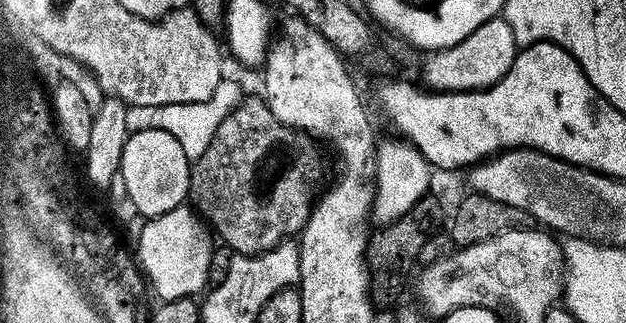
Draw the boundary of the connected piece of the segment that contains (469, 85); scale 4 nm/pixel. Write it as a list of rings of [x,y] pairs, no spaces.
[[[496,17],[485,21],[485,25],[480,25],[478,29],[473,29],[473,33],[465,37],[465,41],[457,41],[457,45],[430,52],[424,58],[427,60],[423,63],[422,82],[434,92],[482,91],[483,88],[501,81],[505,73],[509,73],[509,65],[513,65],[516,54],[513,29],[509,29],[506,19]]]

